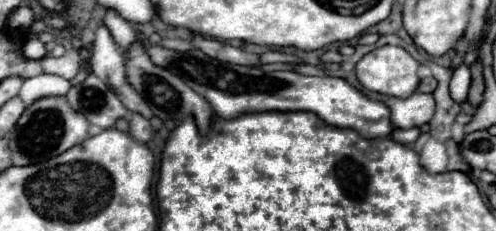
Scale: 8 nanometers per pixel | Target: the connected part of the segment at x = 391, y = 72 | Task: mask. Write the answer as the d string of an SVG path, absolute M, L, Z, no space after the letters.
M381 46L365 54L357 66L357 80L383 96L407 98L417 90L419 62L401 46Z

